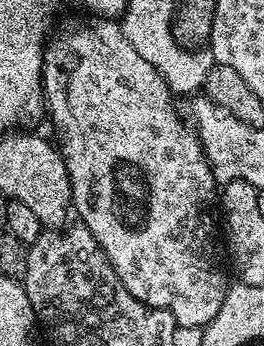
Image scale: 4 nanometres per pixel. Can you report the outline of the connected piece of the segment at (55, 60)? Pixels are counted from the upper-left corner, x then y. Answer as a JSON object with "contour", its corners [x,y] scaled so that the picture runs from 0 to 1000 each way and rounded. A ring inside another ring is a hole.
{"contour":[[[379,52],[379,55],[367,55],[367,58],[364,58],[364,61],[360,61],[360,64],[348,64],[348,66],[364,66],[364,69],[333,69],[333,72],[326,72],[326,75],[322,75],[322,81],[288,81],[288,84],[280,84],[280,87],[277,87],[277,92],[258,92],[258,95],[250,95],[250,98],[246,98],[246,104],[212,104],[212,107],[205,107],[205,110],[201,110],[201,116],[197,116],[197,107],[193,107],[193,113],[186,113],[186,116],[182,116],[182,118],[178,118],[178,124],[170,124],[170,133],[167,133],[167,283],[170,283],[170,292],[174,292],[174,312],[178,312],[178,321],[186,321],[186,318],[189,318],[189,321],[197,321],[197,347],[201,347],[201,353],[205,353],[205,355],[212,355],[212,358],[216,358],[216,364],[220,364],[220,367],[227,367],[227,405],[223,405],[223,402],[220,402],[220,425],[223,425],[223,431],[227,431],[227,436],[231,436],[231,442],[235,442],[235,448],[239,448],[239,454],[242,454],[242,474],[246,474],[246,480],[250,480],[250,483],[258,483],[258,512],[261,512],[261,514],[265,514],[265,526],[269,526],[269,529],[273,529],[273,601],[277,601],[277,604],[280,604],[280,613],[284,613],[284,621],[288,621],[288,613],[292,613],[292,618],[295,618],[295,621],[303,621],[303,624],[292,624],[292,627],[295,627],[295,636],[299,636],[299,645],[307,645],[307,647],[318,647],[318,650],[322,650],[322,653],[330,653],[330,659],[333,659],[333,662],[337,662],[337,665],[341,665],[341,676],[356,676],[356,688],[360,688],[360,691],[364,691],[364,697],[367,697],[367,699],[371,699],[371,711],[386,711],[386,723],[390,723],[390,725],[394,725],[394,731],[398,731],[398,734],[402,734],[402,746],[405,746],[405,749],[409,749],[409,751],[413,751],[413,757],[420,757],[420,760],[424,760],[424,766],[428,766],[428,769],[432,769],[432,780],[436,780],[436,783],[439,783],[439,789],[443,789],[443,792],[447,792],[447,803],[451,803],[451,806],[455,806],[455,812],[458,812],[458,815],[462,815],[462,827],[477,827],[477,838],[492,838],[492,850],[508,850],[508,861],[523,861],[523,864],[527,864],[527,867],[534,867],[534,873],[542,873],[542,876],[545,876],[545,879],[564,879],[564,882],[568,882],[568,887],[576,887],[576,890],[610,890],[610,893],[614,893],[614,896],[644,896],[644,908],[659,908],[659,919],[663,919],[663,922],[667,922],[667,934],[670,934],[670,939],[678,939],[678,945],[686,945],[686,948],[769,948],[769,945],[773,945],[773,939],[780,939],[780,936],[792,936],[792,934],[795,934],[795,928],[803,928],[803,922],[807,922],[807,919],[811,919],[811,908],[826,908],[826,896],[841,896],[841,873],[845,873],[845,870],[848,870],[848,864],[852,864],[852,861],[856,861],[856,850],[860,850],[860,847],[864,847],[864,841],[871,841],[871,818],[867,818],[867,821],[864,821],[864,809],[860,809],[860,803],[856,803],[856,801],[848,801],[848,786],[845,786],[845,780],[841,780],[841,777],[833,777],[833,751],[830,751],[830,746],[826,746],[826,743],[818,743],[818,682],[814,682],[814,671],[826,671],[826,659],[822,659],[822,650],[818,650],[818,659],[814,659],[814,653],[811,653],[811,650],[803,650],[803,595],[807,595],[807,607],[811,607],[811,592],[814,592],[814,590],[818,590],[818,587],[822,587],[822,578],[826,578],[826,523],[822,523],[822,517],[818,517],[818,506],[814,506],[814,503],[807,503],[807,497],[803,497],[803,483],[799,483],[799,480],[792,480],[792,474],[788,474],[788,457],[784,457],[784,451],[777,451],[777,445],[773,445],[773,425],[765,425],[765,419],[758,419],[758,396],[754,396],[754,393],[746,393],[746,390],[742,390],[742,384],[739,384],[739,379],[731,379],[731,373],[727,373],[727,370],[723,370],[723,367],[716,367],[716,361],[712,361],[712,358],[708,358],[708,355],[701,355],[701,358],[705,358],[705,361],[697,361],[697,358],[693,358],[693,353],[689,353],[689,350],[682,350],[682,335],[678,335],[678,329],[674,329],[674,327],[667,327],[667,312],[663,312],[663,306],[659,306],[659,303],[652,303],[652,286],[659,286],[659,269],[655,269],[655,263],[652,263],[652,257],[648,257],[648,254],[640,254],[640,249],[636,249],[636,240],[633,240],[633,237],[625,237],[625,234],[621,234],[621,228],[617,228],[617,225],[614,225],[614,214],[598,214],[598,211],[595,211],[595,208],[591,208],[591,197],[587,197],[587,194],[583,194],[583,191],[568,191],[568,179],[553,179],[553,168],[538,168],[538,156],[523,156],[523,145],[508,145],[508,133],[492,133],[492,121],[489,121],[489,118],[485,118],[485,113],[481,113],[481,110],[477,110],[477,107],[470,107],[470,98],[466,98],[466,90],[462,90],[462,81],[458,81],[458,72],[455,72],[455,69],[451,69],[451,66],[443,66],[443,61],[439,61],[439,58],[436,58],[436,55],[424,55],[424,52]]]}

